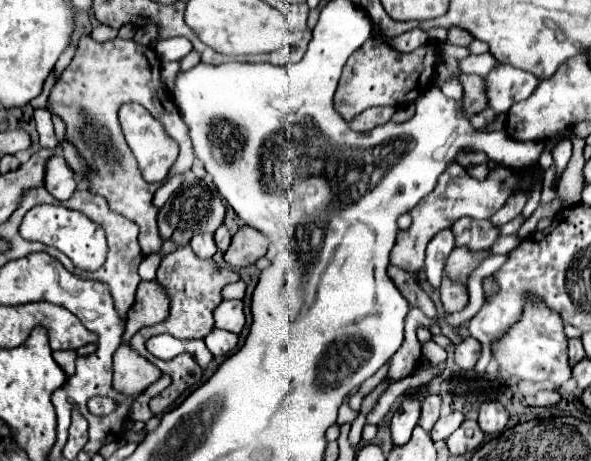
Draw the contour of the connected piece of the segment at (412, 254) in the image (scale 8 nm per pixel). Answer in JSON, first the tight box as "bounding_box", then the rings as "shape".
{"bounding_box":[390,162,544,274],"shape":[[[454,162],[450,164],[450,168],[446,168],[446,172],[442,172],[442,176],[438,178],[438,186],[422,198],[422,202],[416,204],[414,210],[410,210],[412,216],[412,224],[408,230],[398,230],[396,236],[396,244],[392,248],[390,254],[390,264],[414,274],[420,268],[424,268],[424,250],[426,244],[440,232],[450,228],[458,218],[470,216],[476,220],[488,220],[494,212],[498,212],[506,200],[522,190],[522,192],[530,192],[530,188],[536,184],[536,180],[540,180],[544,174],[544,170],[540,166],[536,168],[528,168],[526,172],[510,172],[510,168],[502,168],[496,166],[494,170],[490,170],[490,174],[486,176],[486,180],[476,180],[472,176],[466,174],[466,170]]]}

